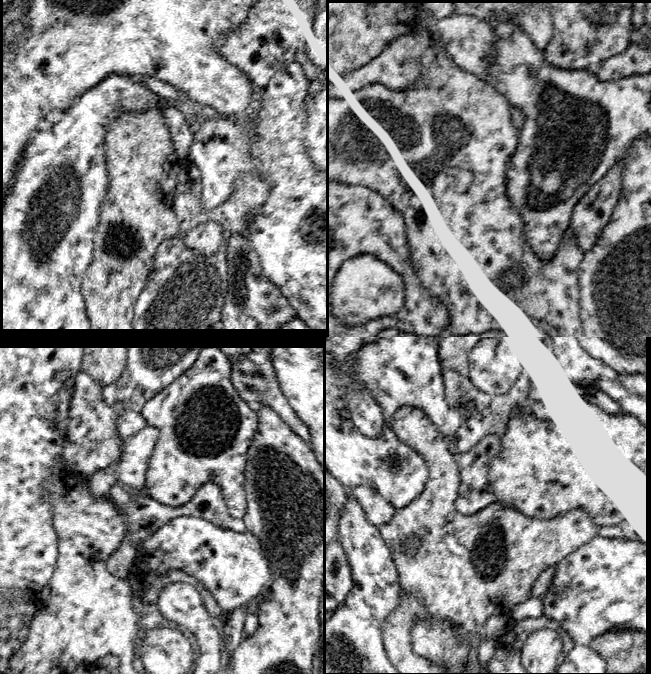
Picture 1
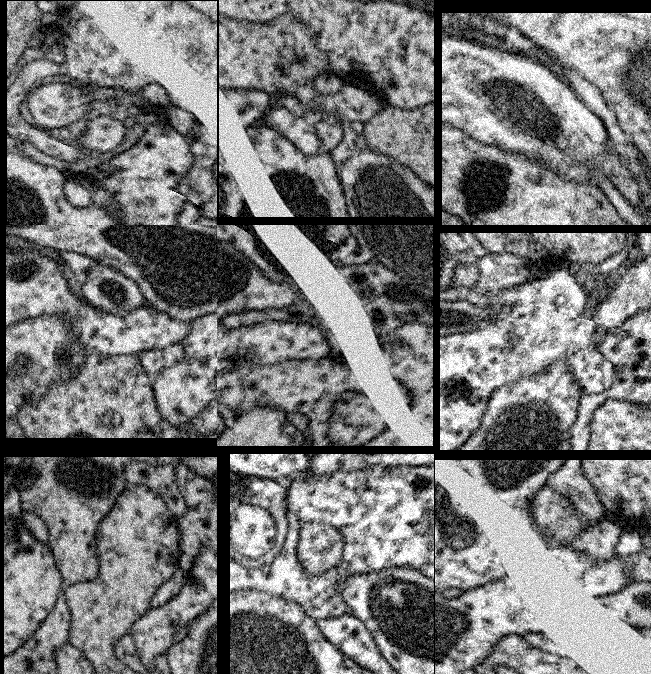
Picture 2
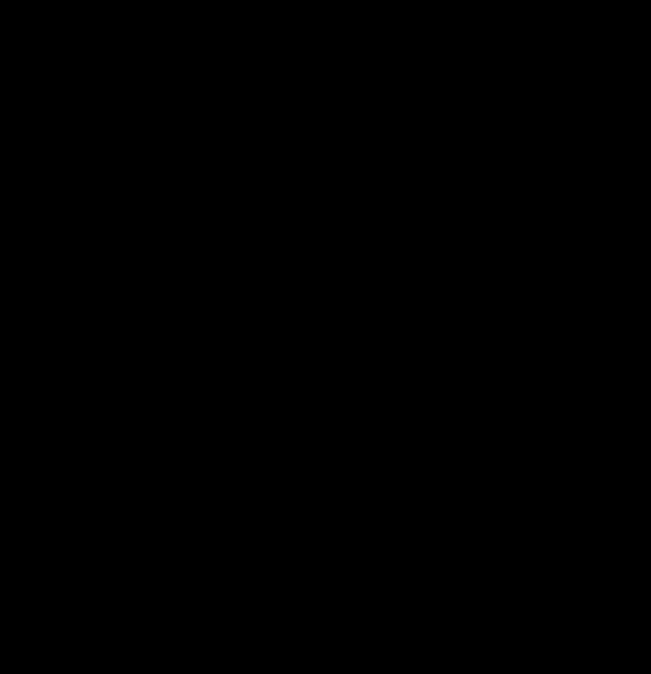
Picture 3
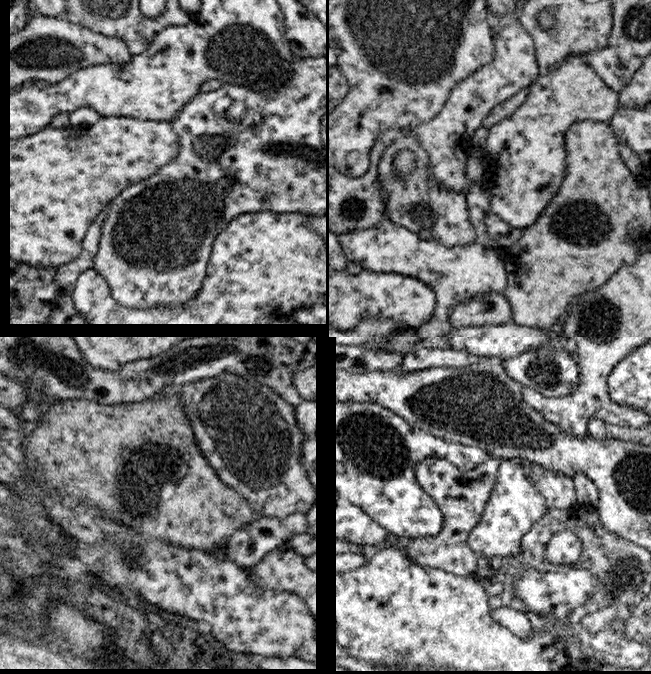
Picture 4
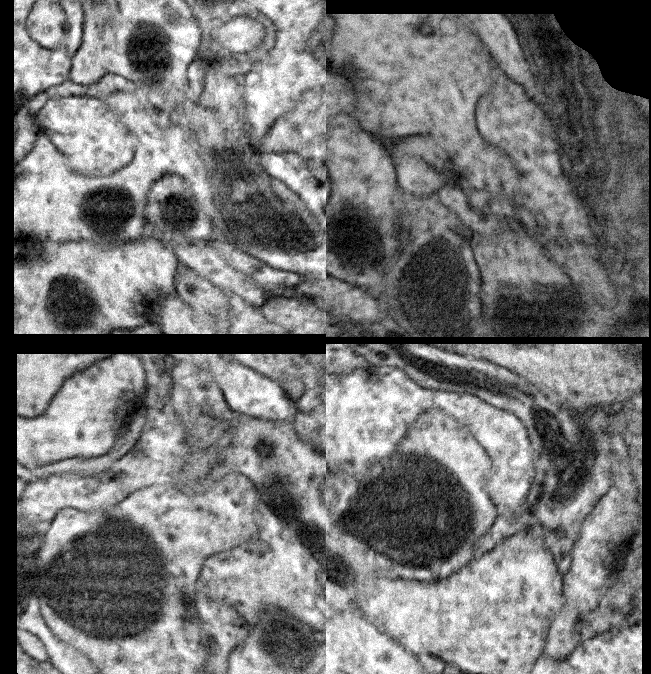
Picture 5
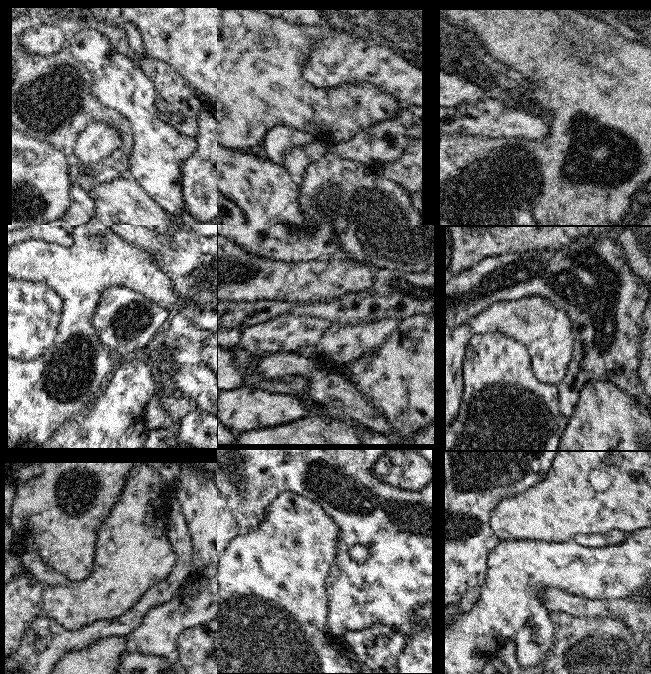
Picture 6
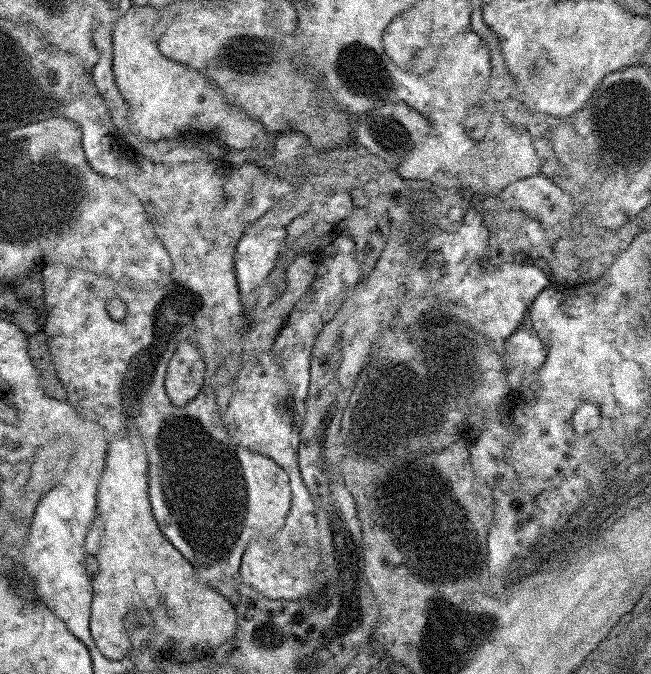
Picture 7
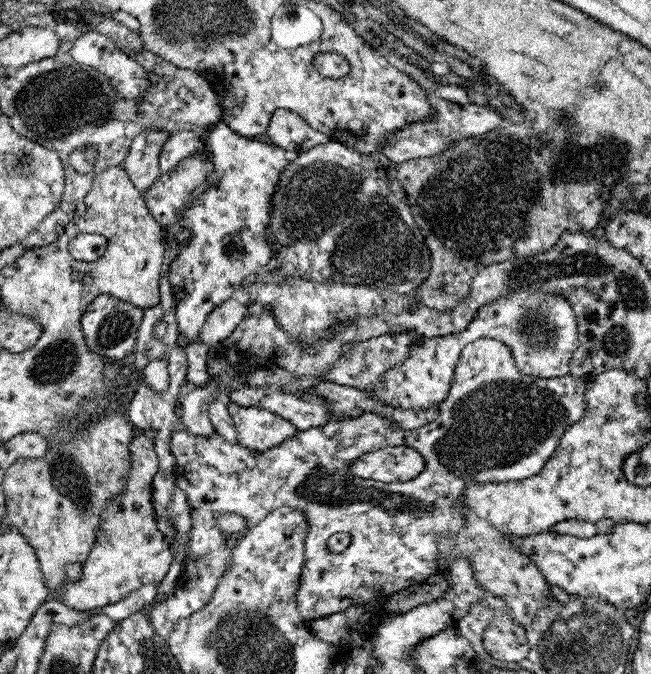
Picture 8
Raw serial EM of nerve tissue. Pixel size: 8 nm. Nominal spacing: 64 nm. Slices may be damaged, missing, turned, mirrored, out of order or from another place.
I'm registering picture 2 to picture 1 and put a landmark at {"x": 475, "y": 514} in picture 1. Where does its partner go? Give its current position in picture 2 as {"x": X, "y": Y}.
{"x": 121, "y": 471}

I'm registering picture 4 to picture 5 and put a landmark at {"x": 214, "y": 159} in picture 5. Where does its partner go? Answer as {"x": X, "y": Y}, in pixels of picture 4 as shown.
{"x": 534, "y": 430}

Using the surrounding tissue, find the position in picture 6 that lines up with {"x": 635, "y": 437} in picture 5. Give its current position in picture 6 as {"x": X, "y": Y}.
{"x": 650, "y": 244}

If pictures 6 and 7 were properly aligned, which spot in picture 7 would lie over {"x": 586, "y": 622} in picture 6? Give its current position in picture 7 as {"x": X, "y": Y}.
{"x": 12, "y": 498}

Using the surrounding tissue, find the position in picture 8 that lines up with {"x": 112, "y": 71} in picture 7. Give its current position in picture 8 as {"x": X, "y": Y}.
{"x": 115, "y": 602}

